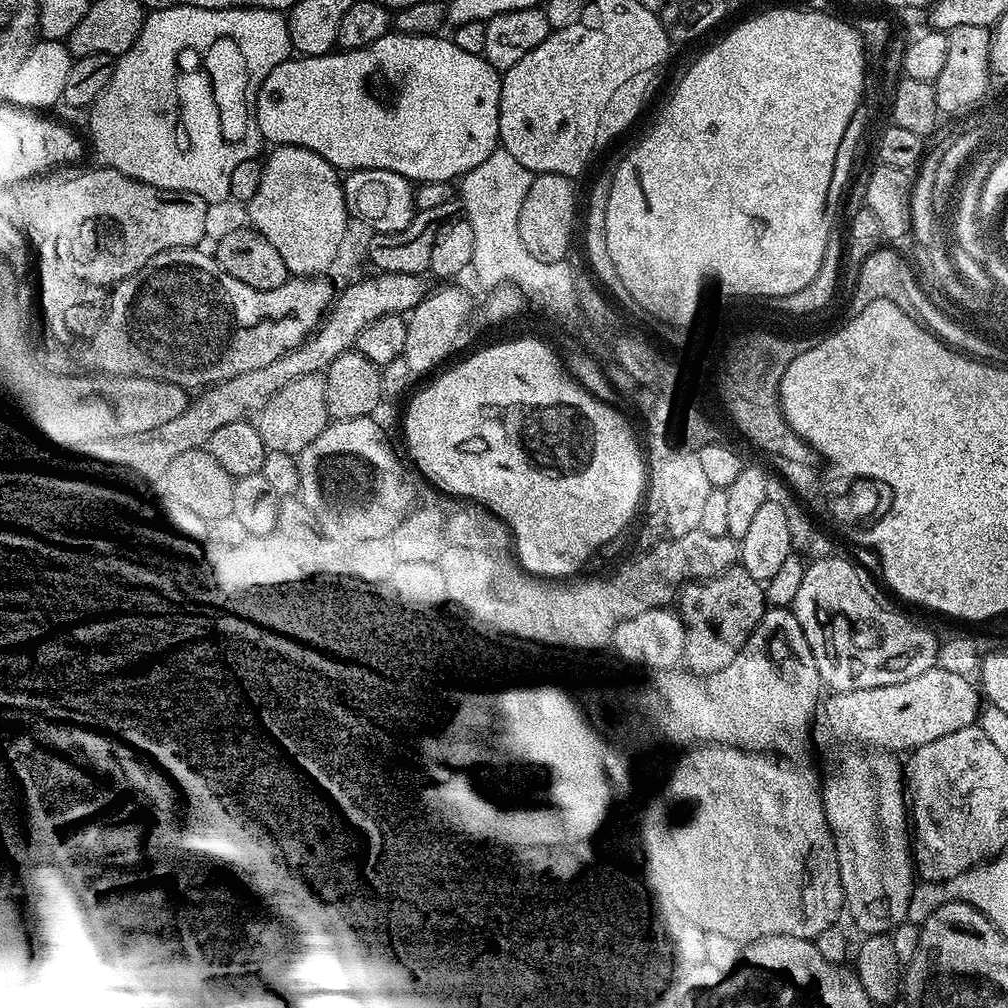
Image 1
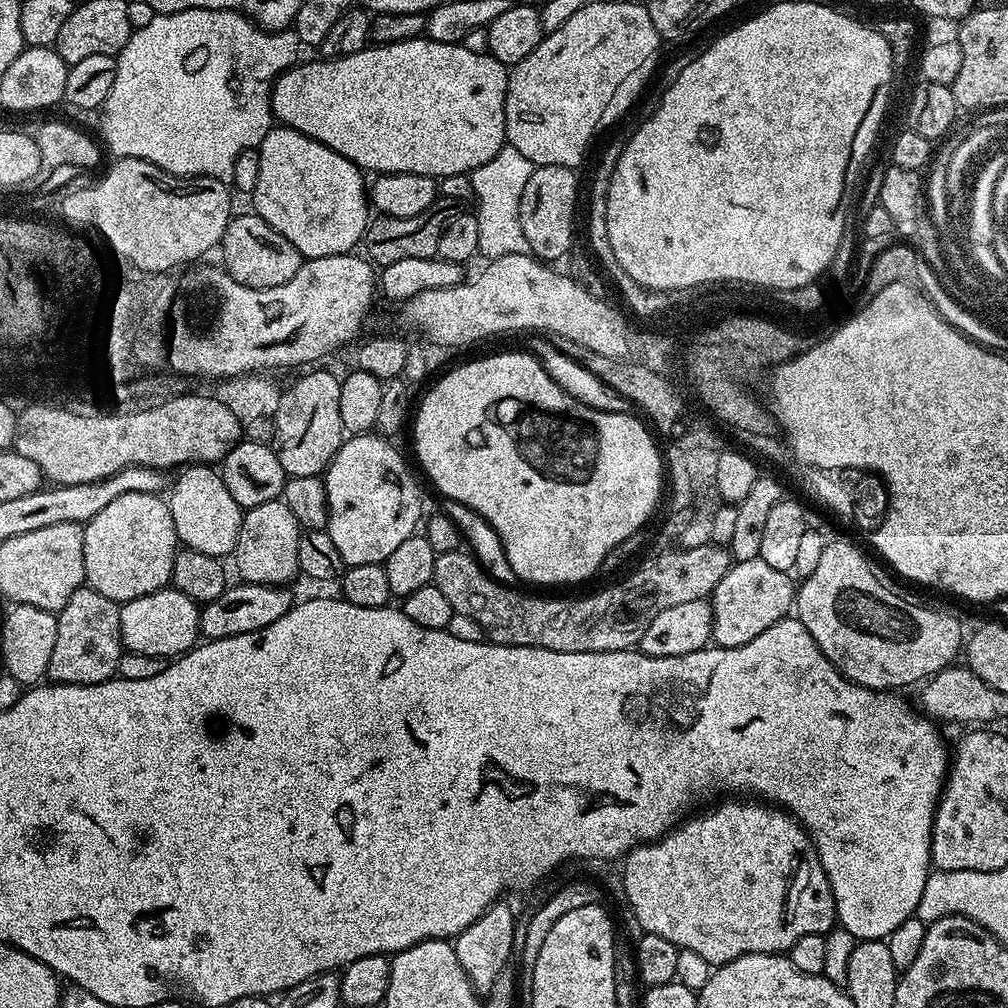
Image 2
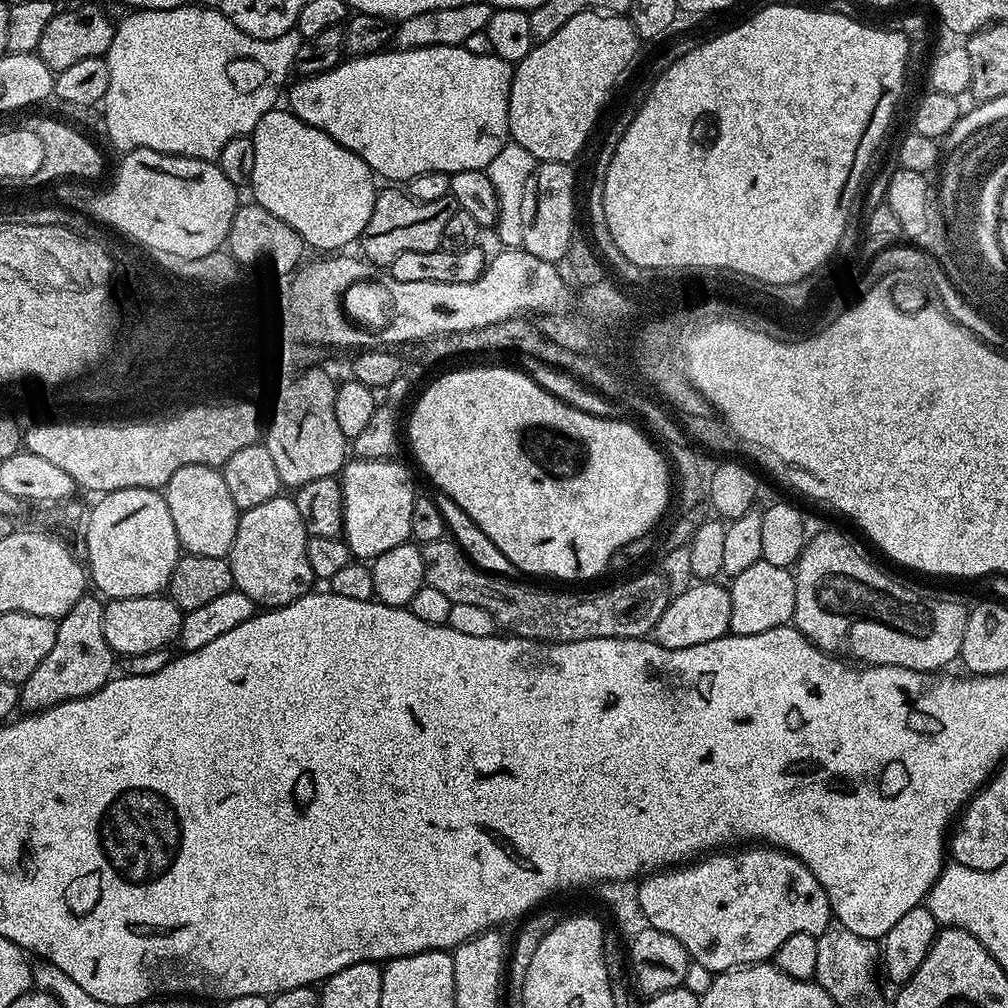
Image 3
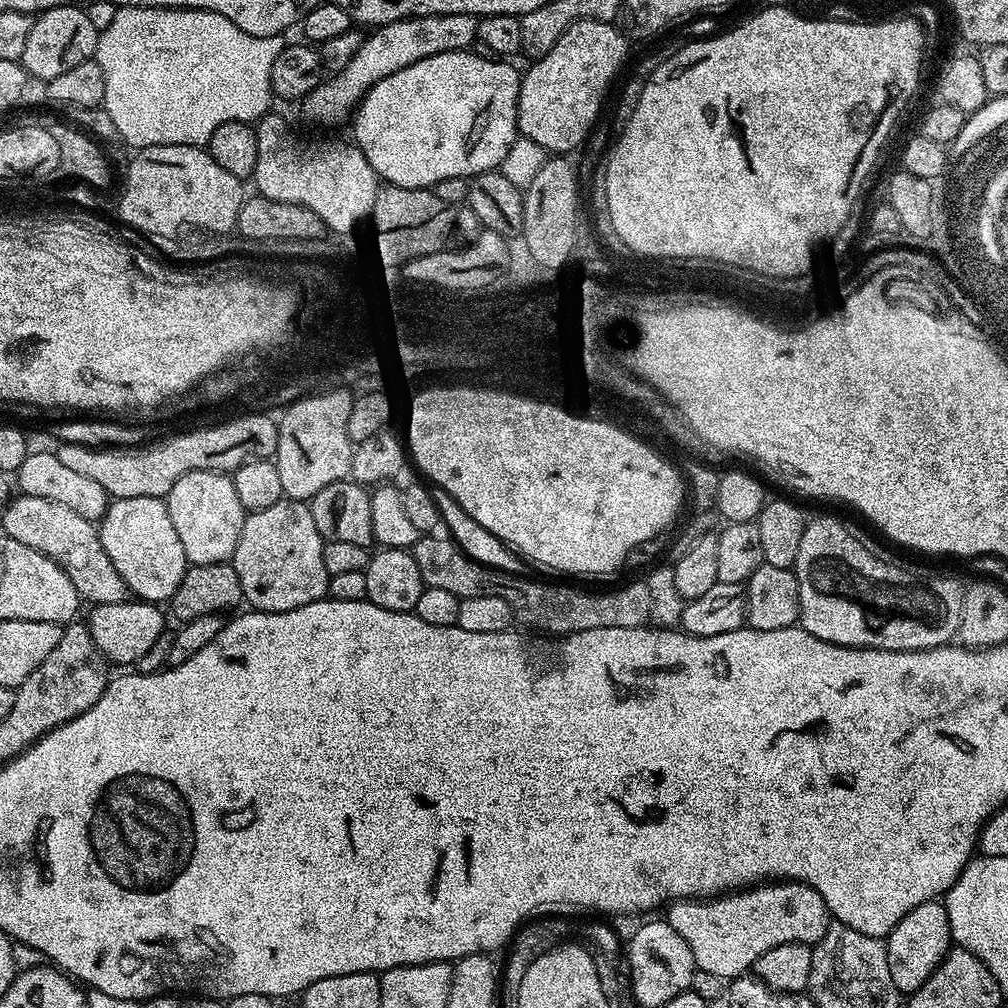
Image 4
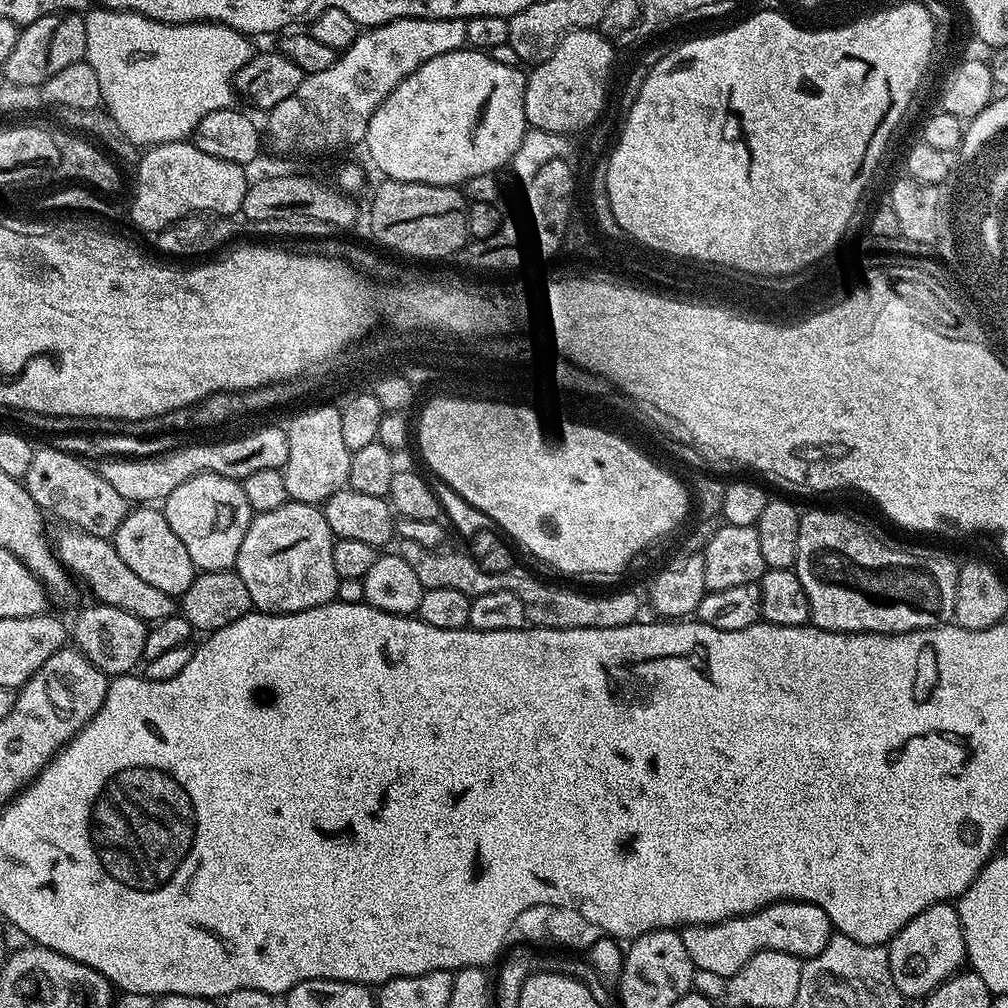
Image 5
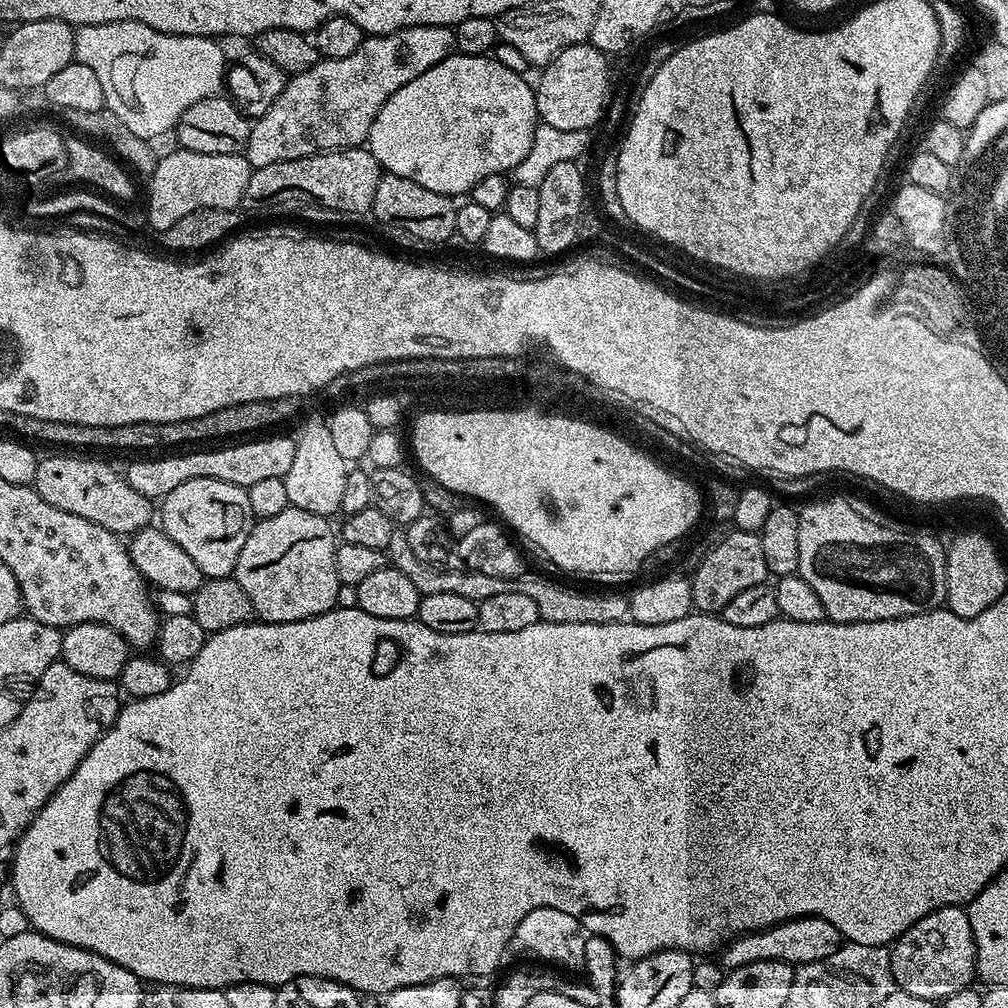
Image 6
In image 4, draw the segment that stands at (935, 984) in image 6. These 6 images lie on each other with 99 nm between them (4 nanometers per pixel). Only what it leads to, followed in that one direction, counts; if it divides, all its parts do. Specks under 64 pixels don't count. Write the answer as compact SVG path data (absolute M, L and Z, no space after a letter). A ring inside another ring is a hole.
M939 899L922 902L922 906L914 906L894 926L894 930L886 937L891 977L894 986L901 994L911 994L930 978L933 970L944 961L953 947L950 918L946 914L943 903Z

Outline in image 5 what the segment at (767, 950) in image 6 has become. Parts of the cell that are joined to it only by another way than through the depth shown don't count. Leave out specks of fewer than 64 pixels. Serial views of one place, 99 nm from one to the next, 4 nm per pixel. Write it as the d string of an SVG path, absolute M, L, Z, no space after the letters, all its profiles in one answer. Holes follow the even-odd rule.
M782 900L779 904L767 904L748 916L736 916L733 920L684 926L679 933L682 946L686 946L686 954L690 954L692 959L693 969L700 971L701 968L712 976L727 978L738 974L754 954L766 950L778 950L801 958L821 954L834 935L834 929L822 906L801 900Z

